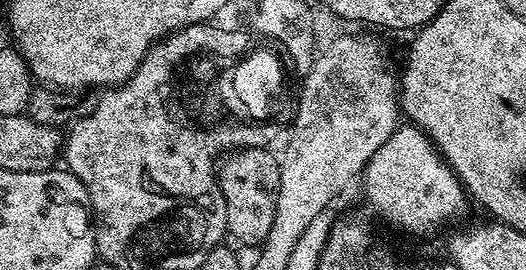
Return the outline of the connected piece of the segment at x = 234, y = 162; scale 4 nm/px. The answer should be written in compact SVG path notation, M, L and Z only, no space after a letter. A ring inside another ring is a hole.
M248 145L242 149L235 149L228 154L231 156L227 160L224 158L217 167L219 188L225 197L227 229L230 238L235 238L234 242L239 245L262 244L273 227L275 206L278 201L279 159L271 156L267 151L270 150L263 145Z

